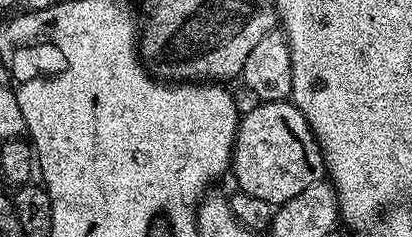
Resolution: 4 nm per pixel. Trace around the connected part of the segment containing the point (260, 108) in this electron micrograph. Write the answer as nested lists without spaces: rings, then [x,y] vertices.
[[[293,101],[263,102],[254,104],[250,111],[241,115],[238,123],[238,135],[234,141],[232,155],[232,175],[238,181],[237,189],[248,196],[254,196],[259,200],[266,200],[271,204],[281,204],[292,200],[292,196],[300,196],[308,184],[316,184],[323,181],[324,163],[322,149],[318,147],[318,141],[306,122],[306,117],[298,111]]]

